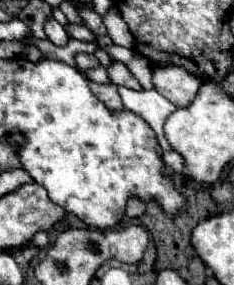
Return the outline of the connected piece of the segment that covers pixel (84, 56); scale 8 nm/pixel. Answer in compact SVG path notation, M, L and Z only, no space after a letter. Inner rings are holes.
M78 53L76 55L76 69L82 71L82 73L92 69L92 67L98 67L98 65L100 65L98 59L94 55L90 55L90 53Z

